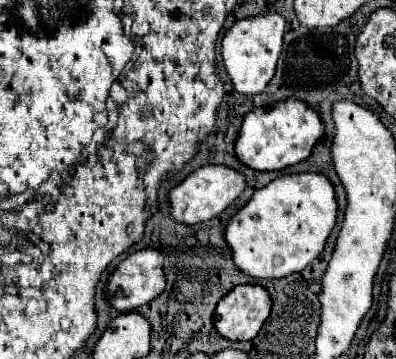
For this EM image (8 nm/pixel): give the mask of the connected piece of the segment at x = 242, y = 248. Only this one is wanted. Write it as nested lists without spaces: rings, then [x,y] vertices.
[[[297,173],[297,175],[283,175],[271,181],[267,187],[257,189],[251,201],[239,209],[227,223],[225,239],[233,249],[235,265],[251,275],[251,277],[265,277],[265,279],[279,279],[291,273],[303,271],[325,247],[329,233],[337,223],[337,197],[333,183],[323,173]]]

